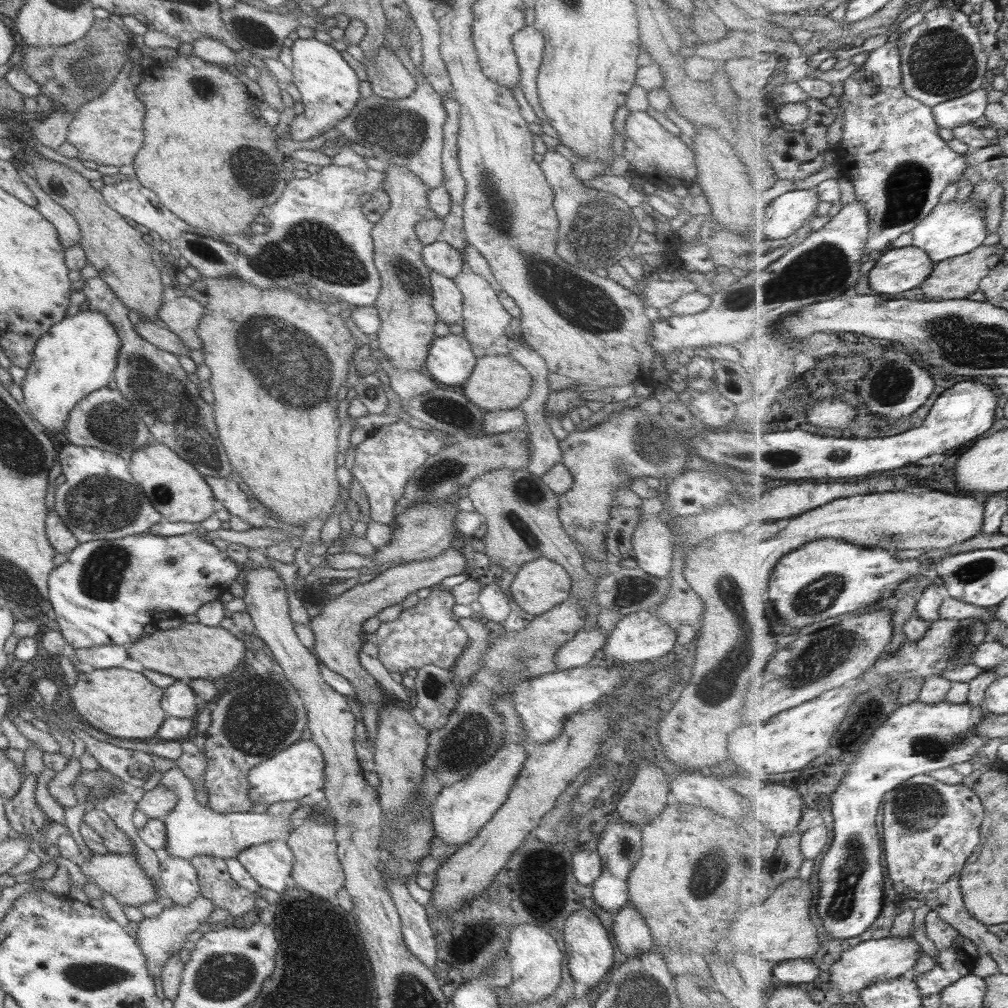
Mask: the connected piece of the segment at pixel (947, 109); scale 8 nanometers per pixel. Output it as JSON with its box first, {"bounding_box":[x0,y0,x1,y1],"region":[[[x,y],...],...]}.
{"bounding_box":[932,88,988,130],"region":[[[979,88],[968,95],[932,106],[937,126],[953,130],[959,125],[979,120],[988,107],[987,92],[987,90]]]}

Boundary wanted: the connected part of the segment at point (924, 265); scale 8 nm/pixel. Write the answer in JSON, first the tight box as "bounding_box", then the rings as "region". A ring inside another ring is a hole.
{"bounding_box":[868,248,937,294],"region":[[[889,248],[868,273],[870,288],[879,294],[901,294],[921,287],[937,263],[924,248]]]}

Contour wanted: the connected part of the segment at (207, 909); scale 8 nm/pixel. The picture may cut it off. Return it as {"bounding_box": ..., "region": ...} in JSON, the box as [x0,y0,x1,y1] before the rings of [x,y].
{"bounding_box":[133,896,213,977],"region":[[[197,896],[195,900],[191,900],[186,906],[172,906],[165,908],[154,917],[143,918],[142,921],[133,925],[137,948],[145,960],[145,972],[147,976],[159,977],[161,966],[165,966],[165,960],[171,958],[173,952],[179,952],[183,942],[187,939],[187,933],[197,930],[199,924],[203,924],[205,919],[213,912],[213,904],[201,896]]]}

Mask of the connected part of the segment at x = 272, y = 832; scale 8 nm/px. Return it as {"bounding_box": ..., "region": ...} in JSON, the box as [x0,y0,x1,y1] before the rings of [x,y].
{"bounding_box":[158,767,306,861],"region":[[[173,767],[161,773],[158,784],[163,788],[169,789],[169,792],[172,792],[176,796],[176,803],[173,809],[160,820],[163,826],[165,826],[165,854],[167,854],[167,858],[181,858],[181,860],[187,861],[193,858],[193,856],[213,856],[213,858],[217,859],[235,859],[239,852],[242,852],[248,847],[278,839],[285,840],[289,832],[293,830],[293,827],[306,823],[306,821],[295,819],[289,825],[287,817],[265,816],[265,813],[213,812],[213,810],[201,806],[196,801],[193,785],[184,774],[181,774],[181,771],[177,767]]]}

